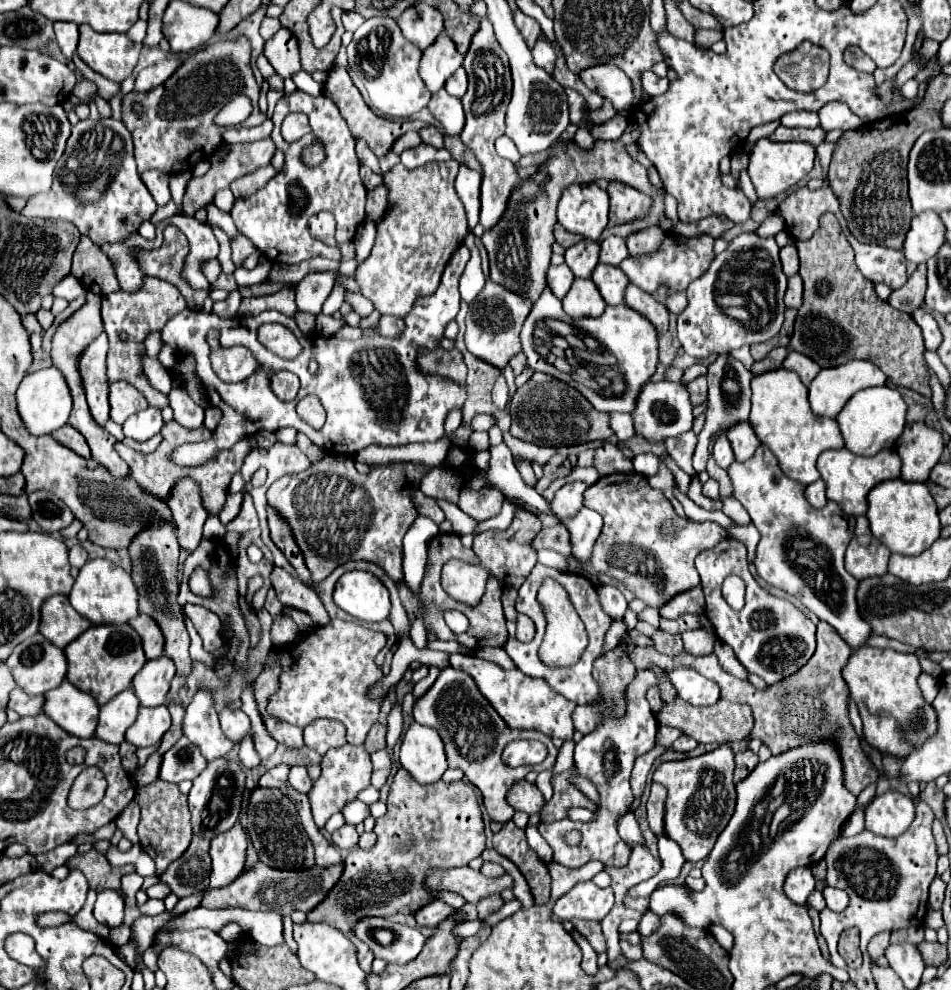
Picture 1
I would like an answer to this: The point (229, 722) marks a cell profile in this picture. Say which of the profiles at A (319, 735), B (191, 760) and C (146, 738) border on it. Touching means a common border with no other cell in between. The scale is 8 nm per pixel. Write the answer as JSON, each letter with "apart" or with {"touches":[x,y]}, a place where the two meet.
{"A":"apart","B":"apart","C":"apart"}

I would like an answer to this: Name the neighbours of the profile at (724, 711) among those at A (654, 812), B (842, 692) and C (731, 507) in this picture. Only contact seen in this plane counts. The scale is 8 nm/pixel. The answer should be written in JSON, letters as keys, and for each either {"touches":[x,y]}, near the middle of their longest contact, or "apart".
{"A":"apart","B":{"touches":[749,707]},"C":"apart"}

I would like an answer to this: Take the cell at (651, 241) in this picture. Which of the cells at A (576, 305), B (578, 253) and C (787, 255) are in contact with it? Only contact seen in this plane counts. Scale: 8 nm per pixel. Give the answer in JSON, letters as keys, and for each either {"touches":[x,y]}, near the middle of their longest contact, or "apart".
{"A":"apart","B":"apart","C":"apart"}

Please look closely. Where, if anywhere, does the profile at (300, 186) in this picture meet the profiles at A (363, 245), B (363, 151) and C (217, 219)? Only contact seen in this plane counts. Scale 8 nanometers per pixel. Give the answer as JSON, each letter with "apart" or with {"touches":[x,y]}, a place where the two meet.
{"A":{"touches":[357,229]},"B":{"touches":[355,152]},"C":{"touches":[233,222]}}

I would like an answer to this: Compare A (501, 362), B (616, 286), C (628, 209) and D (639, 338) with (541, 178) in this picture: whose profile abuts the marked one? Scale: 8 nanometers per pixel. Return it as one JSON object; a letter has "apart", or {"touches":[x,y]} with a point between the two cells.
{"A":{"touches":[512,289]},"B":"apart","C":{"touches":[631,186]},"D":{"touches":[540,293]}}

